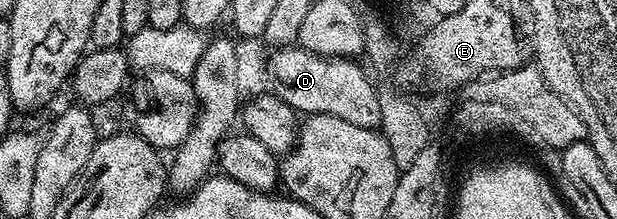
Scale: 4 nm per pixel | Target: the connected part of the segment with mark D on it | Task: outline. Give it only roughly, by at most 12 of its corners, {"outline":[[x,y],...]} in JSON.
{"outline":[[272,50],[273,93],[297,113],[379,129],[377,89],[350,58]]}

